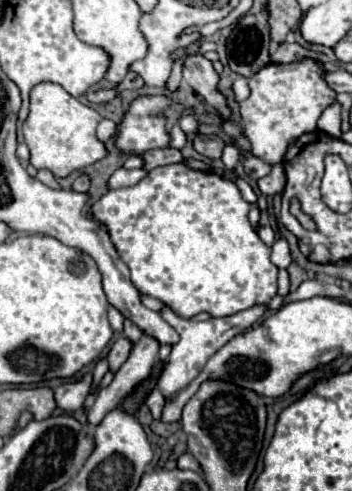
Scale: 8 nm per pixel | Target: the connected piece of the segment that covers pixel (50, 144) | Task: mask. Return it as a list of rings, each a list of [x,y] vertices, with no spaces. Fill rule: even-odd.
[[[36,85],[30,93],[30,115],[22,125],[24,139],[30,149],[30,163],[36,169],[50,169],[54,175],[66,177],[72,171],[82,171],[84,167],[100,161],[108,155],[106,145],[96,137],[100,119],[102,117],[92,107],[82,105],[60,85]]]

